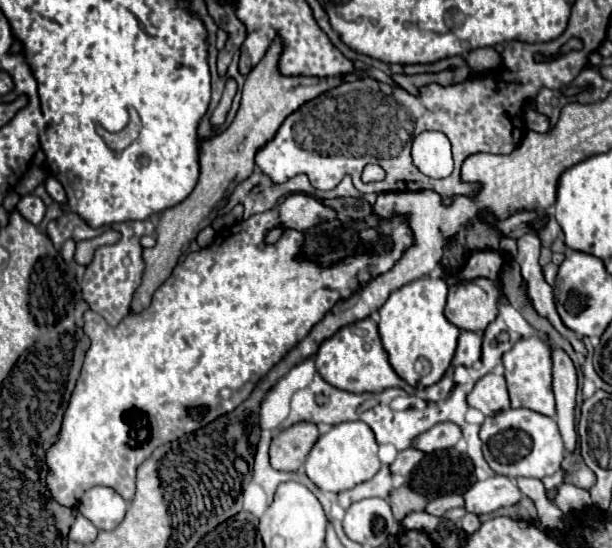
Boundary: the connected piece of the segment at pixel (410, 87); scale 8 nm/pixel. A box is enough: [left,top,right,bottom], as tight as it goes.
[391,73,433,95]

